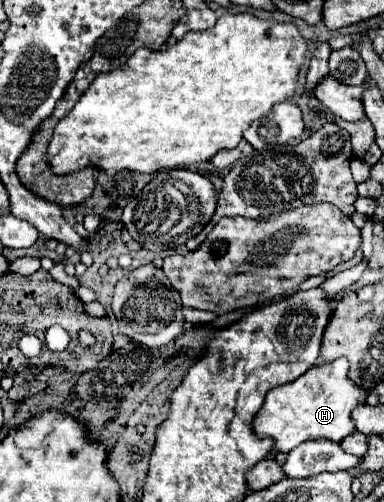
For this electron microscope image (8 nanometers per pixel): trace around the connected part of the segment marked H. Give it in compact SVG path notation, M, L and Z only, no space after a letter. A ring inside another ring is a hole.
M336 358L326 366L314 366L298 380L290 384L276 386L268 392L262 408L254 416L252 430L258 438L272 438L274 450L288 454L296 446L306 440L326 438L332 442L340 442L344 436L354 432L354 422L350 418L352 410L364 404L364 396L368 394L364 388L358 388L348 380L348 360Z

